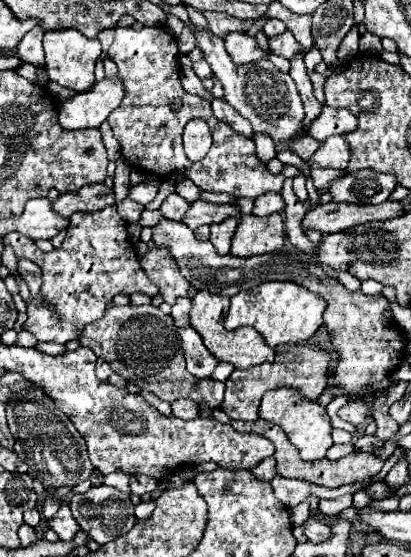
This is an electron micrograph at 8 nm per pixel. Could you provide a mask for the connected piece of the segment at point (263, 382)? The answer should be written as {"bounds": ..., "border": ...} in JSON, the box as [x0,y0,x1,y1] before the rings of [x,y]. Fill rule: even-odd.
{"bounds":[222,345,332,421],"border":[[[290,345],[290,349],[284,349],[282,353],[278,353],[272,363],[262,363],[244,371],[236,371],[234,377],[226,381],[226,395],[224,395],[222,409],[228,413],[230,419],[254,421],[258,419],[258,405],[262,395],[270,389],[278,389],[284,385],[294,387],[302,395],[306,395],[310,401],[316,401],[322,395],[322,391],[328,387],[330,363],[332,363],[332,357],[328,351],[322,351],[314,345]]]}

